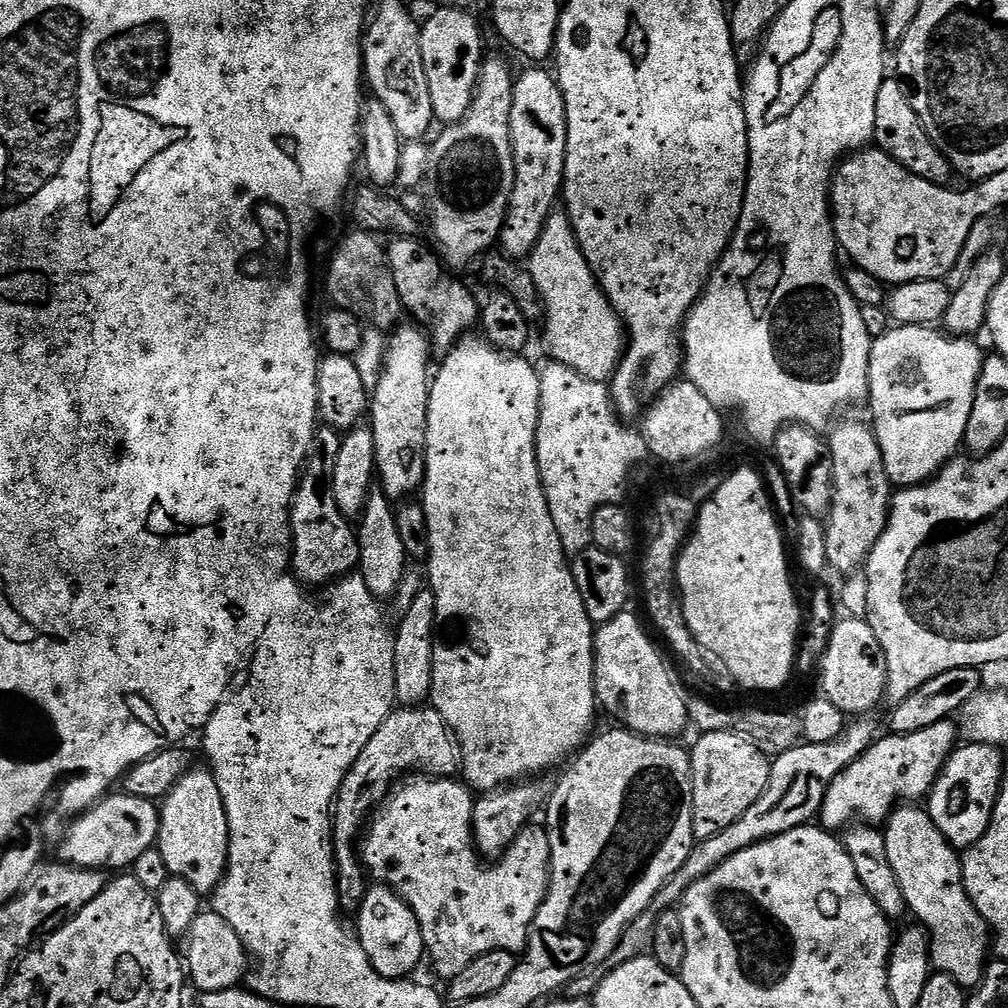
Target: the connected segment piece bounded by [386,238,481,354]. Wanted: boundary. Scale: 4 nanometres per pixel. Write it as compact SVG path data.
M396 238L387 245L387 259L393 274L394 285L398 290L398 298L403 304L403 311L412 315L422 325L431 347L447 354L460 343L462 337L478 324L481 305L476 304L472 292L464 284L459 284L446 271L437 253L416 238Z

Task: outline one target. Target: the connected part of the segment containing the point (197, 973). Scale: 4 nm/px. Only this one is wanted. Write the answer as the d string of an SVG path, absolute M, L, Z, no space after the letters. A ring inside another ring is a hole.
M201 910L193 920L183 941L182 956L186 961L186 976L197 993L237 987L250 968L250 953L242 938L234 934L228 923L211 910Z

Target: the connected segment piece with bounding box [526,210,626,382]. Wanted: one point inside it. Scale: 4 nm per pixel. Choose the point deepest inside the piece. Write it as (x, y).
(582, 332)

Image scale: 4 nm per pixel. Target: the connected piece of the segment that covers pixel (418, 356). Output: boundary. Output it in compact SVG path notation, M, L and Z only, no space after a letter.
M397 327L395 331L387 337L387 351L384 354L384 365L380 374L380 381L377 388L370 392L370 427L374 434L374 446L376 447L376 470L378 473L378 484L388 499L392 502L404 502L421 491L424 483L424 439L426 438L426 426L428 425L428 389L430 387L430 372L428 376L428 352L430 353L430 344L426 339L425 333L419 327L404 328Z

